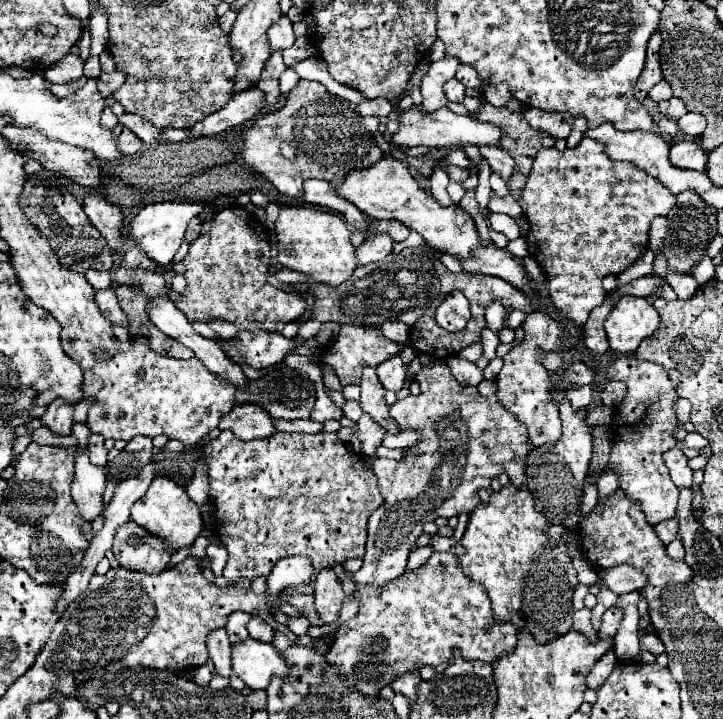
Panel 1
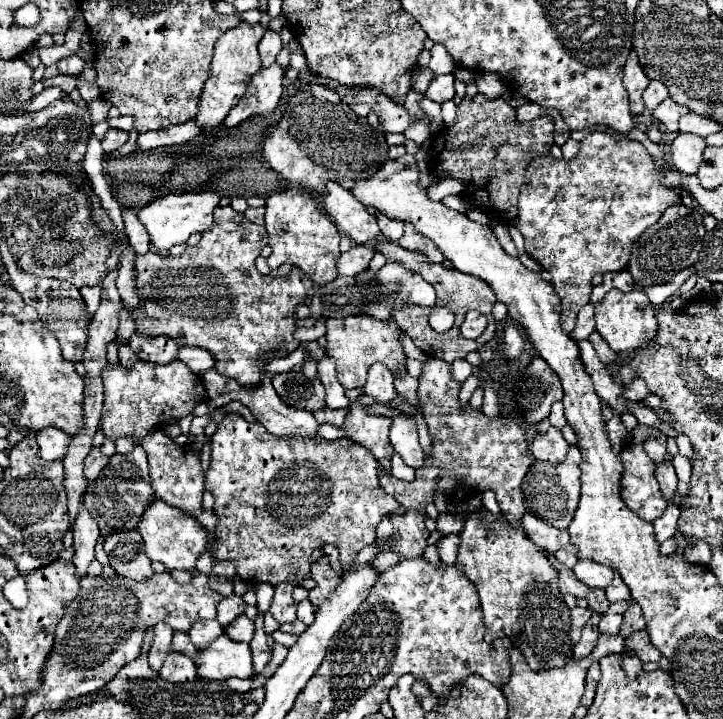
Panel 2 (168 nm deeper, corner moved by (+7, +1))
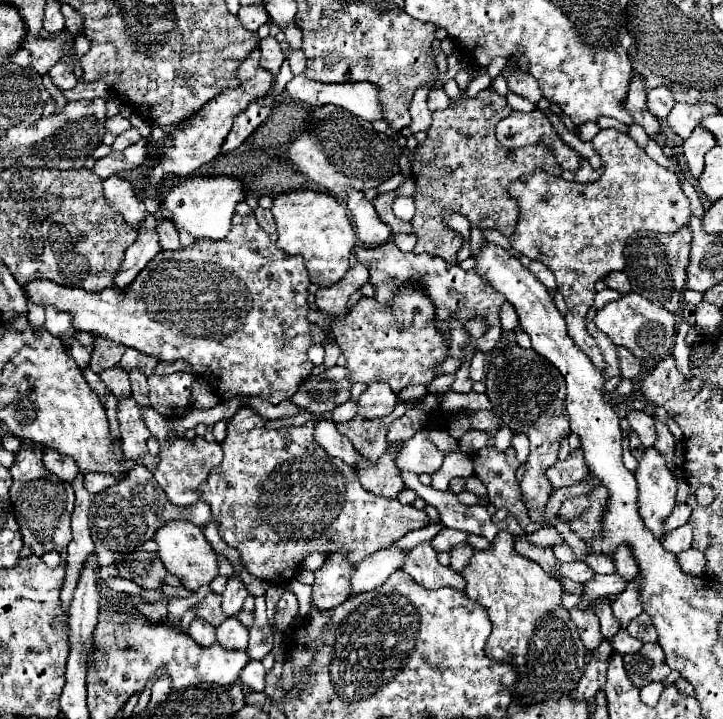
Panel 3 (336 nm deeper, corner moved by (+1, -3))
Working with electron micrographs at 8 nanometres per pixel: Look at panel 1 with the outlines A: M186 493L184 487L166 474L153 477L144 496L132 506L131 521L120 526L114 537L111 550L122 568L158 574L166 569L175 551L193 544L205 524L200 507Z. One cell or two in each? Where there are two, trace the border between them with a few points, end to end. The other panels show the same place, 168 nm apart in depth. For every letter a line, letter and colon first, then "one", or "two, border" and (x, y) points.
A: two, border (131, 521), (135, 521), (159, 537), (164, 542), (166, 548), (172, 553)

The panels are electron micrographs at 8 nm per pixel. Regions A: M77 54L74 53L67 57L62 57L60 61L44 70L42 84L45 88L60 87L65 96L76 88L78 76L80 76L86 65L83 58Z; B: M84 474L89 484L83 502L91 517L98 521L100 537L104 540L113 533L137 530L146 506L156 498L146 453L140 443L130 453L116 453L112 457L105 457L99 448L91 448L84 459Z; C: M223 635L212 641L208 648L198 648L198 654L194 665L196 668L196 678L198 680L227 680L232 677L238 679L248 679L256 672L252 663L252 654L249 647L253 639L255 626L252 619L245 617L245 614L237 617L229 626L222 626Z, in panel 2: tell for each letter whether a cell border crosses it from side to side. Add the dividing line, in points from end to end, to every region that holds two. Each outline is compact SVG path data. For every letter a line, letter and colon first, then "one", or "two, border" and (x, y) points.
A: two, border (77, 77), (71, 74), (59, 74), (44, 78)
B: two, border (110, 457), (106, 467), (96, 478), (89, 482)
C: two, border (223, 634), (226, 634), (232, 640), (248, 643)

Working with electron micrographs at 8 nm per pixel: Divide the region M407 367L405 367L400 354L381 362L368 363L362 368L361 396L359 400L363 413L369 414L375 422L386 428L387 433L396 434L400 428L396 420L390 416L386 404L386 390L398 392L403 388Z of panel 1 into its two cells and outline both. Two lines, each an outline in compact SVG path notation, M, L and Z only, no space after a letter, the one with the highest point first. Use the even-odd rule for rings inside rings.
M400 354L388 358L381 362L376 362L376 373L380 379L381 385L384 386L385 390L392 390L392 392L398 392L403 388L407 367L405 367Z
M368 363L362 368L361 396L359 400L363 413L369 414L375 422L386 428L387 433L396 434L400 428L396 420L390 416L388 404L386 404L386 390L381 385L374 363Z

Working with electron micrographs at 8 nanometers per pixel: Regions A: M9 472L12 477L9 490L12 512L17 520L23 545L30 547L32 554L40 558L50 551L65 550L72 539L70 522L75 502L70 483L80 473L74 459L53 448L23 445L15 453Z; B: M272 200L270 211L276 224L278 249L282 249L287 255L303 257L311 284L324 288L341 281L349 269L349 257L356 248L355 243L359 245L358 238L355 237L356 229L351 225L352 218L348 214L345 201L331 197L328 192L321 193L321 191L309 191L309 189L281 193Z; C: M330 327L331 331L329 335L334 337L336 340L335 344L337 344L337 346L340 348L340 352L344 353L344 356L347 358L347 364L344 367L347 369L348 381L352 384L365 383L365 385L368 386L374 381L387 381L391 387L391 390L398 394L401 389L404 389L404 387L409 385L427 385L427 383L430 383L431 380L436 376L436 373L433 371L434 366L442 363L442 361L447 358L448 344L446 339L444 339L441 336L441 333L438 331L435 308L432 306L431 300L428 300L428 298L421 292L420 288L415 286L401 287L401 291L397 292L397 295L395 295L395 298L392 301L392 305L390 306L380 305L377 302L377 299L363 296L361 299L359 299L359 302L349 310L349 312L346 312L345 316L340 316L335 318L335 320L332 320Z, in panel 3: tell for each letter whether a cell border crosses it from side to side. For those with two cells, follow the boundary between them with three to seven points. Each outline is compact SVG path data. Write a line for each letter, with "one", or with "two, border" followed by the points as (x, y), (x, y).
A: two, border (43, 449), (41, 455), (42, 464), (69, 484)
B: one
C: one

